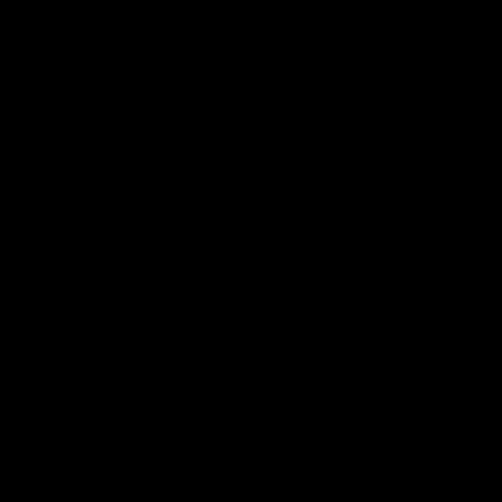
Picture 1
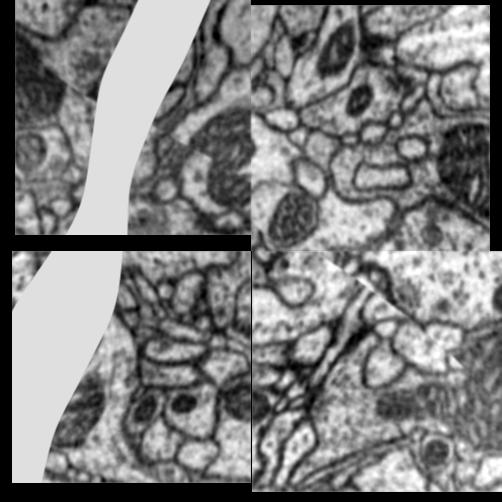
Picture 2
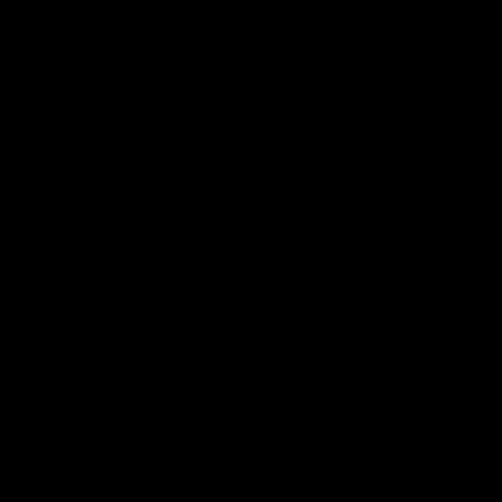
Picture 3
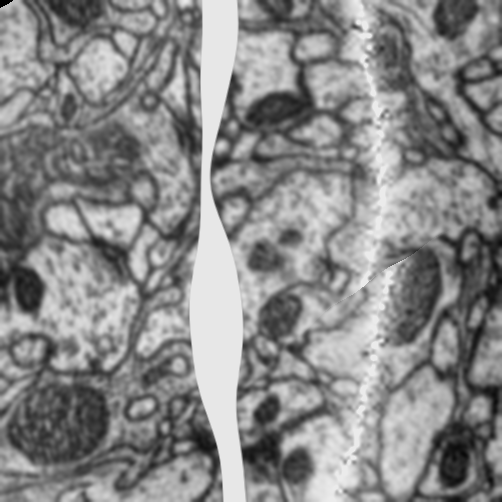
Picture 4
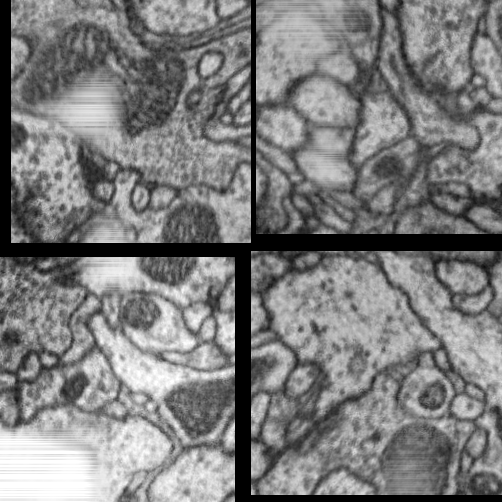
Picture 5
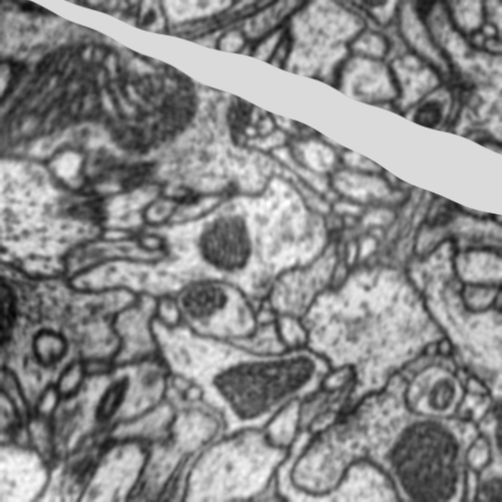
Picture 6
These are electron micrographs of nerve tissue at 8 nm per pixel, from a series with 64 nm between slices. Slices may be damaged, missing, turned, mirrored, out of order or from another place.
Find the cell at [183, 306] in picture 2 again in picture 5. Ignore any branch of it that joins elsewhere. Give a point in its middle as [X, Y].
[329, 217]

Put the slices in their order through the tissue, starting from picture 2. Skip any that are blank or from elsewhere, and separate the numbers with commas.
2, 4, 6, 5

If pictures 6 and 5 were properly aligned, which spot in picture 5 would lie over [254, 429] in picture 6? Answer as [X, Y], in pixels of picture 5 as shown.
[207, 450]

